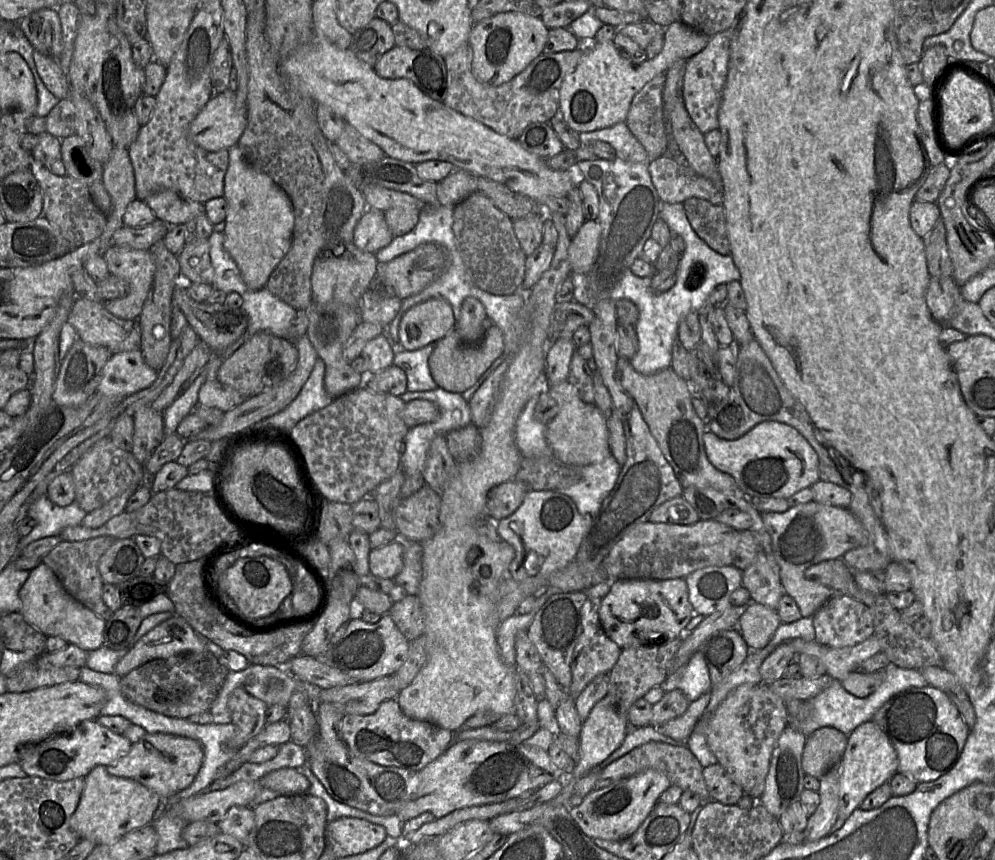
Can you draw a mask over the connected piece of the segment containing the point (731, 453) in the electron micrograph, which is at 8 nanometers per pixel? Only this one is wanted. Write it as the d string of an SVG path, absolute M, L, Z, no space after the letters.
M763 421L743 436L726 440L711 431L703 435L705 453L718 470L733 477L737 489L747 498L789 498L819 480L818 455L807 439L792 426Z

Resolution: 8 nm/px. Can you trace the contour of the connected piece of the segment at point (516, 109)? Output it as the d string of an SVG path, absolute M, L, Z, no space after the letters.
M465 44L444 57L448 84L442 101L447 107L483 123L495 132L517 139L533 123L550 122L560 112L560 89L565 77L574 71L584 51L576 49L543 53L512 80L492 86L480 82L472 72L473 51Z

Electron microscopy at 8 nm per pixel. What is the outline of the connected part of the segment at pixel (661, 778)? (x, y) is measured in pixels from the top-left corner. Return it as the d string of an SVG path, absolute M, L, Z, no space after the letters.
M645 771L589 792L584 796L582 803L572 807L569 813L591 839L622 840L631 836L639 828L652 811L660 795L670 785L671 782L661 772Z

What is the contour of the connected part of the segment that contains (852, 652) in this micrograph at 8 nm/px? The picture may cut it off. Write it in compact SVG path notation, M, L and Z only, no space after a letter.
M874 635L860 644L845 648L831 648L816 641L803 639L790 642L795 652L792 660L797 660L798 655L802 653L812 655L824 664L828 675L840 682L860 663L881 652L879 640Z

